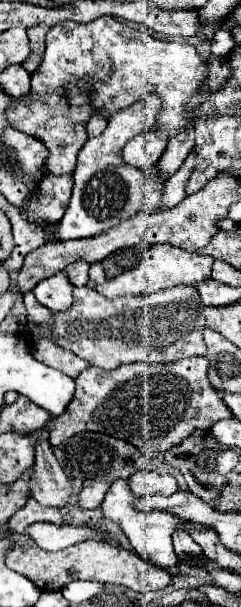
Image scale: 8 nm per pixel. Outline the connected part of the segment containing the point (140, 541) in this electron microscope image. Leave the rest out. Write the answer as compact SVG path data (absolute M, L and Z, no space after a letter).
M119 478L111 484L103 504L101 504L101 512L107 520L115 522L121 526L121 530L125 532L125 536L129 538L131 546L137 550L137 554L157 566L177 566L179 560L177 560L177 554L173 550L173 544L171 544L171 534L173 530L183 524L183 518L175 516L175 514L169 514L169 512L153 512L153 514L147 514L139 508L135 508L133 504L139 500L139 496L135 496L129 488L129 478Z

